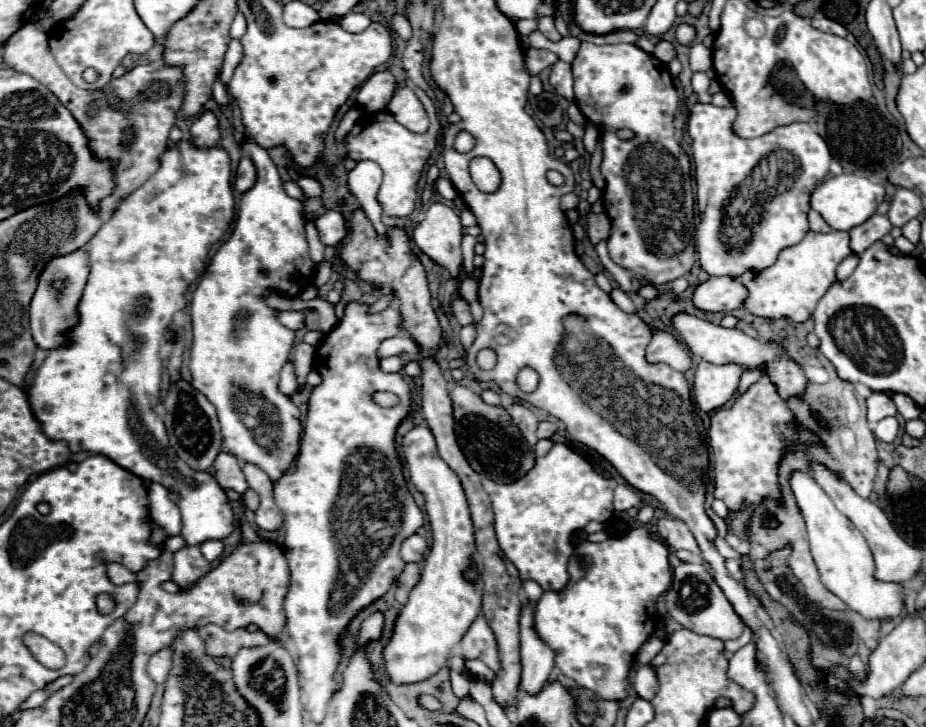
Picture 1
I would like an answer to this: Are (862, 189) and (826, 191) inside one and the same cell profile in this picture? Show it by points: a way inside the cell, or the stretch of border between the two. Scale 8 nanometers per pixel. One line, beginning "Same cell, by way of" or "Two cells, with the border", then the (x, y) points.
Same cell, by way of (862, 184)

